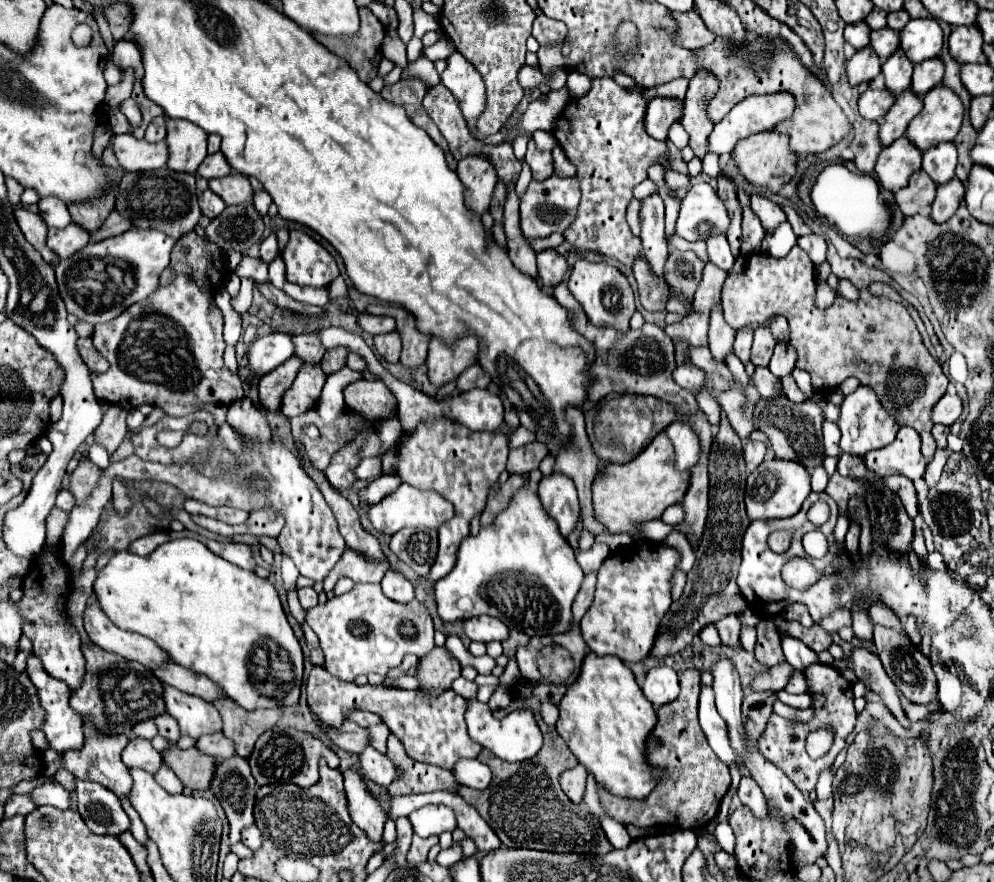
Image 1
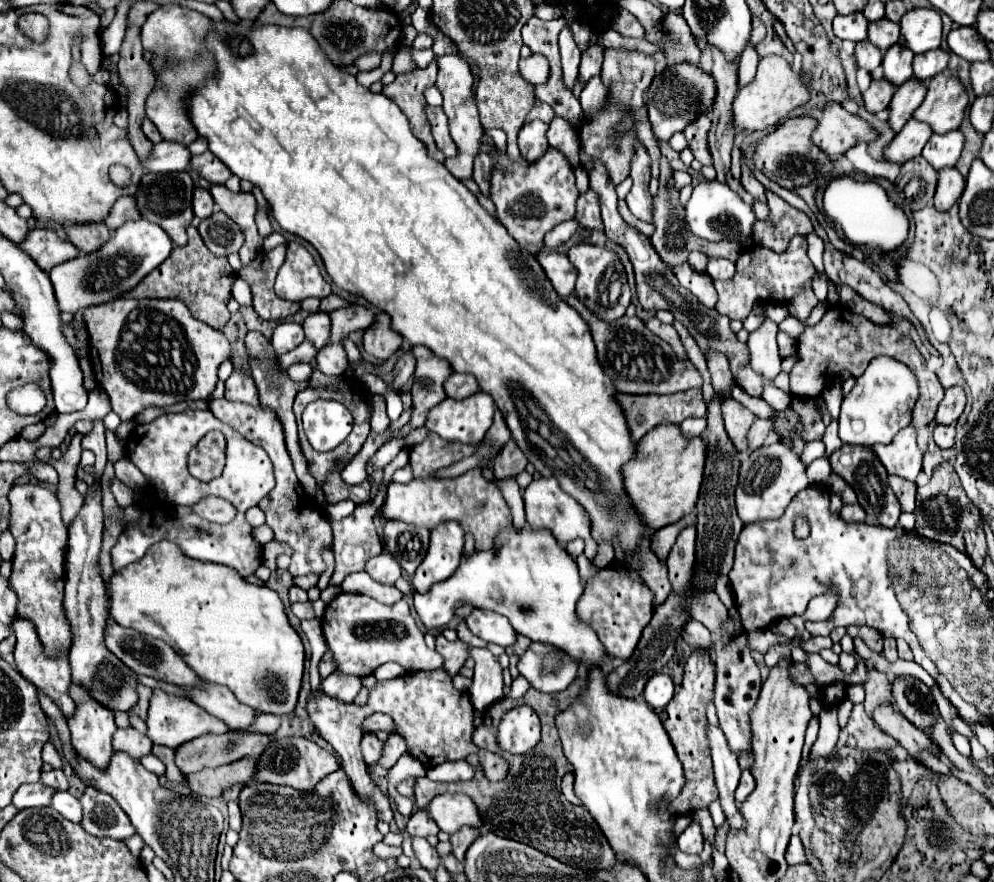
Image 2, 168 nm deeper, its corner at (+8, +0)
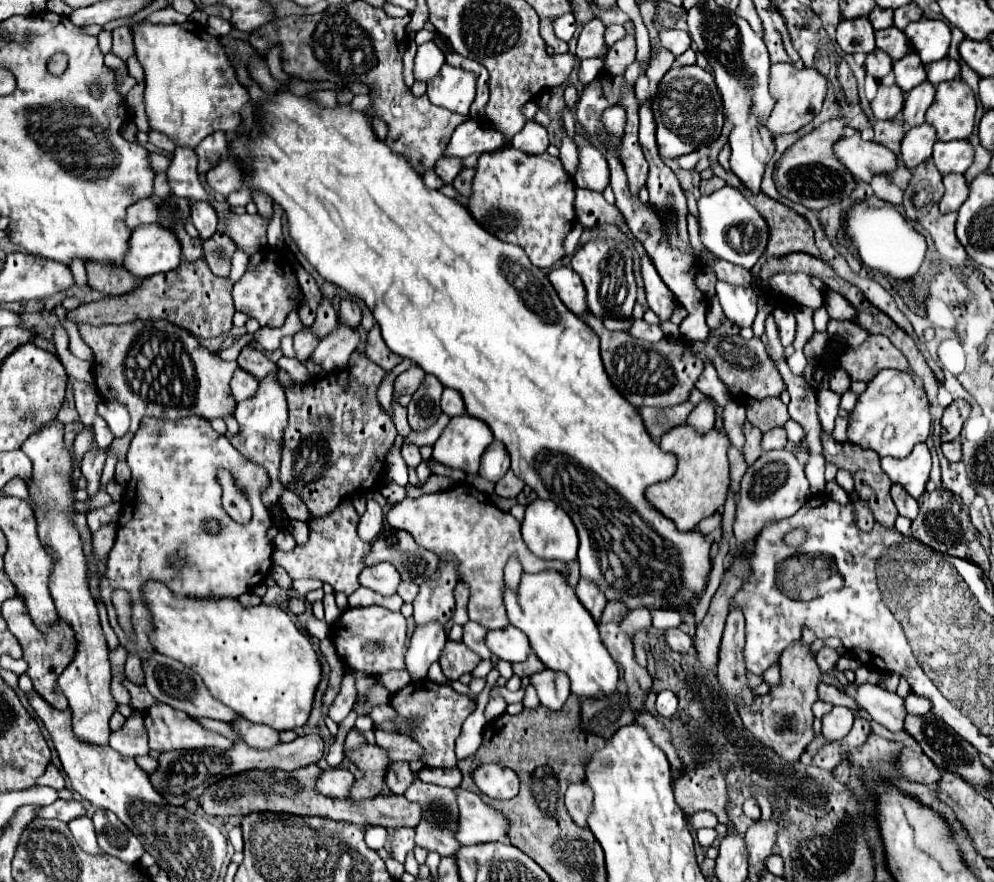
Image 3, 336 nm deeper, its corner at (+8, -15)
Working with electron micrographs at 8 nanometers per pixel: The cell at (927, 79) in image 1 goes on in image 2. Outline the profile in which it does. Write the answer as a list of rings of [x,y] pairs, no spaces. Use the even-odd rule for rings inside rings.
[[[930,50],[926,54],[916,54],[912,68],[914,68],[914,78],[928,82],[948,66],[948,54],[944,50]]]

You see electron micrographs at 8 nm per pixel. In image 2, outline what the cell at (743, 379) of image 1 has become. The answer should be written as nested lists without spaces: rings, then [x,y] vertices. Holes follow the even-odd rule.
[[[734,386],[734,388],[732,388],[732,398],[738,400],[742,406],[746,406],[750,412],[754,412],[758,418],[770,418],[772,412],[774,412],[762,398],[752,398],[752,396],[748,396],[740,386]]]

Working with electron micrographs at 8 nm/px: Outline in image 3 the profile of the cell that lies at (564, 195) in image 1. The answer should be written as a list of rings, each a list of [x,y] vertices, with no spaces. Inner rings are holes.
[[[504,147],[494,153],[482,153],[478,157],[478,165],[476,165],[474,193],[470,195],[468,211],[482,229],[486,229],[488,233],[492,233],[494,237],[498,237],[506,243],[522,247],[536,267],[546,269],[546,267],[552,267],[554,263],[558,263],[566,255],[562,243],[576,221],[574,179],[562,169],[560,159],[552,157],[550,153],[524,155],[522,151],[516,151],[514,147]]]

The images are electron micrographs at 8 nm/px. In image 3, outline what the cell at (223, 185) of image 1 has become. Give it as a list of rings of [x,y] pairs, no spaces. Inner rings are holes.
[[[232,213],[228,219],[228,235],[234,243],[244,249],[246,253],[256,253],[266,247],[266,227],[268,219],[262,215],[248,215],[248,213]]]

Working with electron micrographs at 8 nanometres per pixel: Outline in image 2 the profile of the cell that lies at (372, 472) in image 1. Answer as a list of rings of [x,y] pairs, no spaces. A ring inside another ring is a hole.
[[[396,438],[396,440],[390,440],[388,444],[384,444],[366,464],[366,472],[372,474],[376,470],[382,470],[388,462],[392,462],[392,458],[402,450],[402,438]]]

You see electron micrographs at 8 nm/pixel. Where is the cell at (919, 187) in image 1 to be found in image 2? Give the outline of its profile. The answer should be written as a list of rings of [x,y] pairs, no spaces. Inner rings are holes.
[[[918,156],[918,158],[914,158],[914,160],[910,160],[908,164],[902,166],[902,174],[906,174],[906,172],[912,172],[918,178],[922,178],[926,182],[926,194],[928,194],[928,198],[932,198],[932,194],[936,190],[936,172],[934,172],[934,168],[922,156]]]

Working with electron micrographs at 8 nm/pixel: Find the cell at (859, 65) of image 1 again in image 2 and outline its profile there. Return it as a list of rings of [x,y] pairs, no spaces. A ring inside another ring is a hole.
[[[870,40],[858,42],[854,56],[856,56],[858,68],[864,68],[868,72],[872,72],[874,68],[878,68],[882,64],[882,52]]]

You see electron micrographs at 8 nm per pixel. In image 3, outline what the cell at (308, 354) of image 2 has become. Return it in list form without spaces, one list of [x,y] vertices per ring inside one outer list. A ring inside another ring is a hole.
[[[338,323],[336,329],[318,343],[316,351],[312,353],[312,361],[322,365],[322,369],[326,373],[340,371],[342,367],[346,367],[352,351],[358,347],[358,343],[360,343],[358,329]]]

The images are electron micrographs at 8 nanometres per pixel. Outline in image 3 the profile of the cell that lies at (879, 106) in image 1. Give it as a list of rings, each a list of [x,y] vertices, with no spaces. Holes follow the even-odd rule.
[[[880,85],[876,97],[872,99],[872,111],[876,119],[894,119],[904,107],[902,89],[898,85]]]

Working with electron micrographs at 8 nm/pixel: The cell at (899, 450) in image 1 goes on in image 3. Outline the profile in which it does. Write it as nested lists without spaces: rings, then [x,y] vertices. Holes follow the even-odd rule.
[[[918,443],[914,451],[904,459],[882,457],[882,469],[892,479],[892,483],[900,483],[906,491],[918,499],[928,483],[932,467],[932,457],[926,443]]]

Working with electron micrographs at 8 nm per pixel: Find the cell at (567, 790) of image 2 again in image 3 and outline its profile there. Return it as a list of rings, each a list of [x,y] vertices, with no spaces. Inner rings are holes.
[[[576,783],[570,785],[566,791],[566,809],[570,811],[570,817],[580,825],[580,827],[588,827],[586,819],[590,815],[590,807],[592,807],[592,791],[586,783]]]

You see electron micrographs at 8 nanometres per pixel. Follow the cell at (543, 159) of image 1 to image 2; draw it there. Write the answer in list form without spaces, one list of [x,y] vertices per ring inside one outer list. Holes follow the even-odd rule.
[[[534,120],[534,122],[528,122],[522,126],[522,130],[518,134],[518,148],[526,160],[534,162],[546,154],[546,150],[550,148],[548,140],[546,140],[546,132],[548,132],[548,124],[544,124],[540,120]]]

